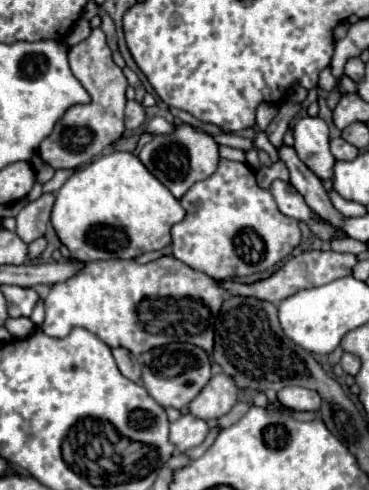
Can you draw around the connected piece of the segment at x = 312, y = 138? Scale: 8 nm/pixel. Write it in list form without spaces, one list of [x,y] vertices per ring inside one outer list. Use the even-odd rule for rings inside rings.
[[[304,116],[294,126],[294,148],[300,160],[320,178],[332,178],[334,158],[328,148],[328,124],[318,116]]]

